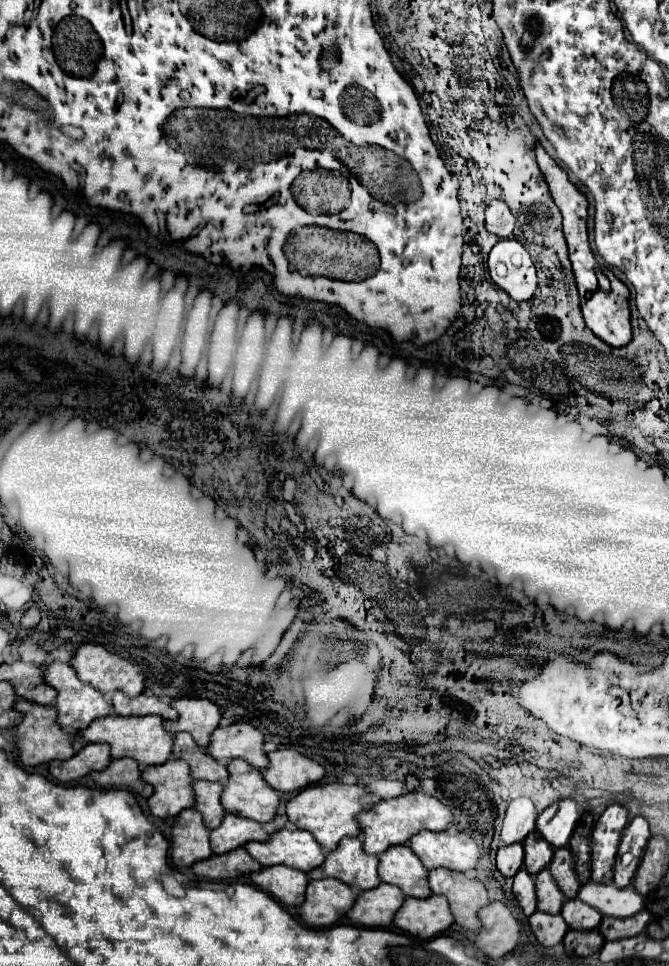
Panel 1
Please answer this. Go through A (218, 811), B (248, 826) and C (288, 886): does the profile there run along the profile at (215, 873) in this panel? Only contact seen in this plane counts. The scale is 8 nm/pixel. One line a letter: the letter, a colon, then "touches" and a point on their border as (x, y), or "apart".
A: apart
B: touches (230, 850)
C: touches (256, 871)

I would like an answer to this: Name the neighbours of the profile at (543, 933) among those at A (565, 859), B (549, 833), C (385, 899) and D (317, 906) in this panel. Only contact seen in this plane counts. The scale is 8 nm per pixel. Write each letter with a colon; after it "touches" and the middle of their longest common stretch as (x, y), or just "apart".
A: apart
B: apart
C: apart
D: apart

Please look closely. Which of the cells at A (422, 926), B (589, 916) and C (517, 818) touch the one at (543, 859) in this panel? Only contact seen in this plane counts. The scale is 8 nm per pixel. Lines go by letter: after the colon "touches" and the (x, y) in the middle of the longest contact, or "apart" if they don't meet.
A: apart
B: apart
C: touches (528, 834)

